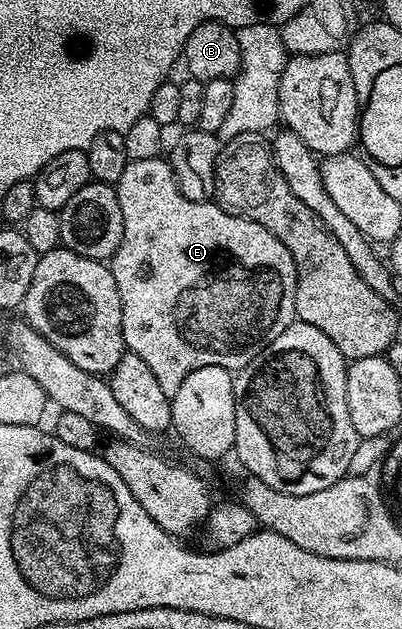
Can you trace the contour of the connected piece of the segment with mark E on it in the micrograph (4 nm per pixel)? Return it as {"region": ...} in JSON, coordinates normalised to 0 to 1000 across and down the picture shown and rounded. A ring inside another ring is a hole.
{"region":[[[403,248],[318,256],[284,297],[291,323],[301,323],[306,385],[274,412],[271,440],[286,448],[296,483],[306,488],[306,547],[323,560],[361,571],[361,577],[371,577],[371,590],[381,590],[381,598],[400,612],[400,622],[415,631],[433,631],[440,615],[460,609],[460,596],[490,590],[490,583],[560,583],[577,590],[604,587],[649,560],[672,537],[699,533],[699,526],[709,526],[709,520],[719,520],[726,510],[736,509],[734,413],[719,393],[709,393],[709,386],[699,386],[699,380],[689,380],[689,374],[679,374],[679,367],[669,367],[662,358],[567,339],[532,318],[470,316],[440,297],[440,285],[425,270],[423,254]]]}

